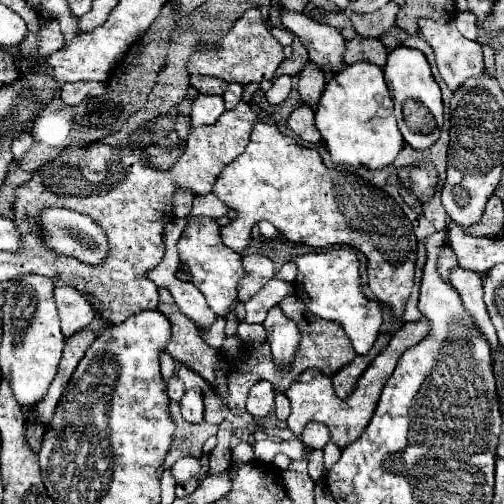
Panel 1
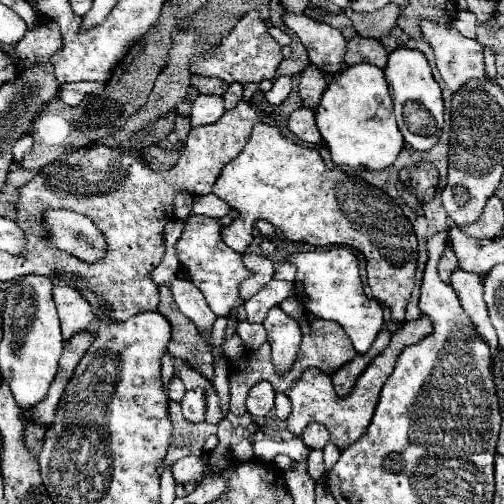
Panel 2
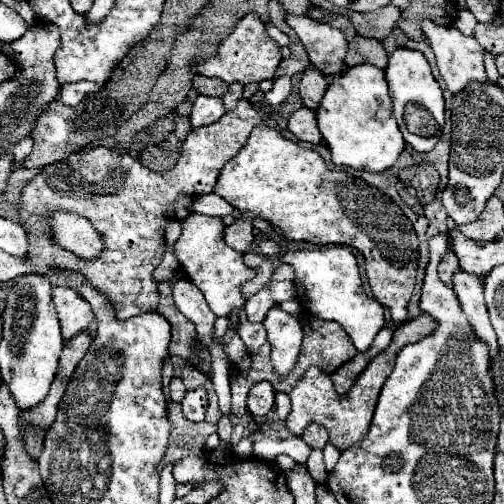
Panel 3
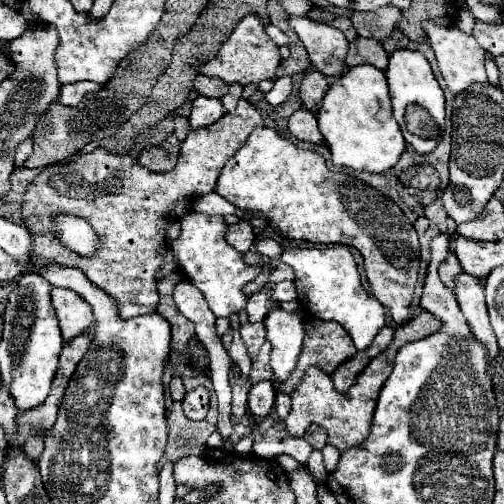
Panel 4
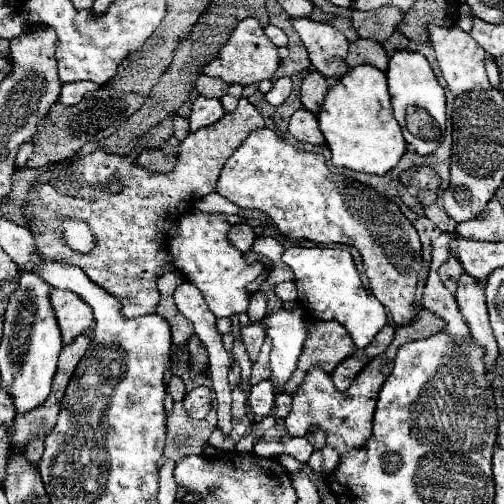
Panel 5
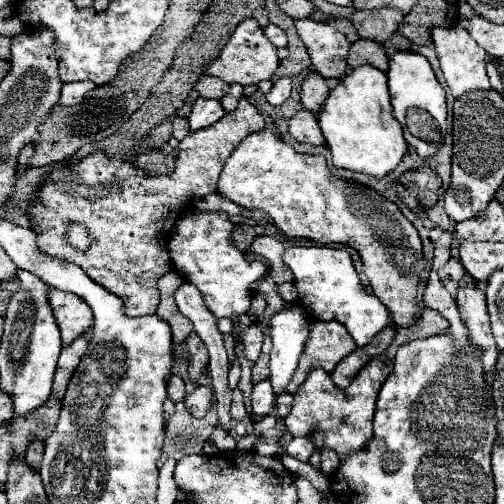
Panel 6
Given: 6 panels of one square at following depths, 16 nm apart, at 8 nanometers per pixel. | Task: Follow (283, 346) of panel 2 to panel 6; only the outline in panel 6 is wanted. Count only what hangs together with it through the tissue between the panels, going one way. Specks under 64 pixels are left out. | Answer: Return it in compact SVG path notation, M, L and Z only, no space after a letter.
M292 306L288 310L276 312L268 322L268 332L272 338L269 369L272 372L269 380L272 382L274 394L282 394L286 384L290 382L302 348L308 340L308 320L306 310L302 306Z

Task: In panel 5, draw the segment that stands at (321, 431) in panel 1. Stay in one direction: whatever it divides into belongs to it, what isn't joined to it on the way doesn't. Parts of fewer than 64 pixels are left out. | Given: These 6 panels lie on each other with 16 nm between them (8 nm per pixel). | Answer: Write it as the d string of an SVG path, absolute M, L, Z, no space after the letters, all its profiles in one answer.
M310 428L310 432L304 436L316 450L322 450L326 446L326 440L324 440L324 432L320 428Z

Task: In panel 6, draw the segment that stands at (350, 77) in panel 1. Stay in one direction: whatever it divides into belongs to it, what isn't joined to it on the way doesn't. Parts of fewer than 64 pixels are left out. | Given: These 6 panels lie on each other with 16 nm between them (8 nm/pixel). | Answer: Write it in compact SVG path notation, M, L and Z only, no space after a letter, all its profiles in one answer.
M372 66L354 68L338 80L318 114L318 122L336 168L382 178L400 164L408 150L402 128L392 114L386 74Z

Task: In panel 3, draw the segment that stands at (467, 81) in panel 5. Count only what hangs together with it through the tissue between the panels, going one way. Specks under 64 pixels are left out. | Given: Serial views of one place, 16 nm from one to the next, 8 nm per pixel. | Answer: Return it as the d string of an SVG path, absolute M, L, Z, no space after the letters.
M422 20L422 32L436 54L436 64L438 64L440 76L444 78L444 82L452 94L466 88L468 82L472 82L472 80L480 80L480 82L486 80L484 48L480 48L480 44L474 38L464 36L454 26L440 26L440 24L434 24L432 20Z

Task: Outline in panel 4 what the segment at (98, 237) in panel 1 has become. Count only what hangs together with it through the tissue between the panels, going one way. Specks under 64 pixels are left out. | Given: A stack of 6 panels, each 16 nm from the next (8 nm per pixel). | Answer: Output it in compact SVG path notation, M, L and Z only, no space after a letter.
M56 214L54 222L58 242L78 256L94 256L100 248L100 238L96 236L88 220L72 214Z

